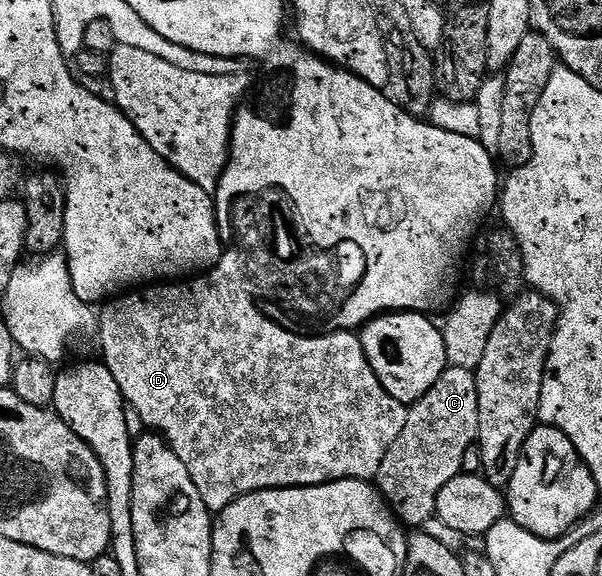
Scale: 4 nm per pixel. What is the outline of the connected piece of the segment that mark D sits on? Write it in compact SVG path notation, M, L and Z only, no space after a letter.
M231 250L224 251L215 267L208 268L194 278L183 278L178 282L156 282L138 290L124 291L106 301L101 311L97 316L97 337L99 336L99 344L103 347L102 363L107 365L113 378L117 378L117 386L124 401L133 410L137 410L144 429L162 436L173 454L177 454L177 458L185 462L185 470L189 470L189 478L193 478L193 486L197 486L201 502L205 502L212 513L222 512L237 498L270 488L308 488L318 484L332 484L334 480L374 481L381 470L381 462L385 462L385 454L389 454L389 446L393 446L393 442L397 442L401 435L401 430L405 430L408 405L393 398L385 390L385 386L381 386L373 366L369 366L365 358L362 339L354 331L309 336L284 326L278 320L269 319L266 311L255 305L255 300L247 289L243 264L239 261L238 254Z

